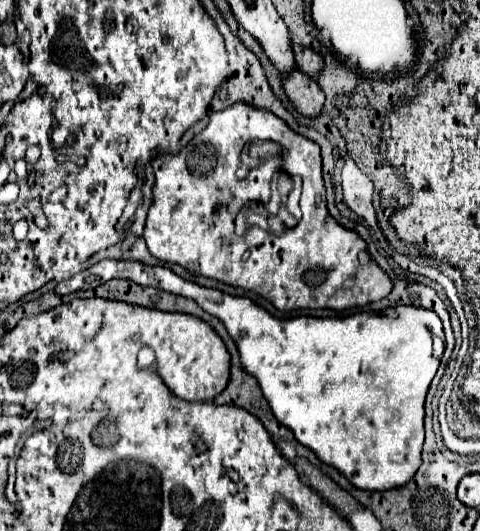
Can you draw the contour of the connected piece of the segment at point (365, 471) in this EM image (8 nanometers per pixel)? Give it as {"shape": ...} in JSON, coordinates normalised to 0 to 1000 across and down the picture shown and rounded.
{"shape":[[[294,493],[265,497],[269,527],[398,561],[427,588],[452,595],[494,644],[506,693],[535,708],[573,787],[615,817],[619,832],[648,844],[669,870],[715,889],[735,915],[794,927],[840,919],[865,896],[877,878],[885,746],[927,659],[923,614],[902,584],[835,576],[823,591],[744,588],[719,599],[619,595],[581,603],[510,557],[481,557],[410,539],[340,501],[302,501]]]}

